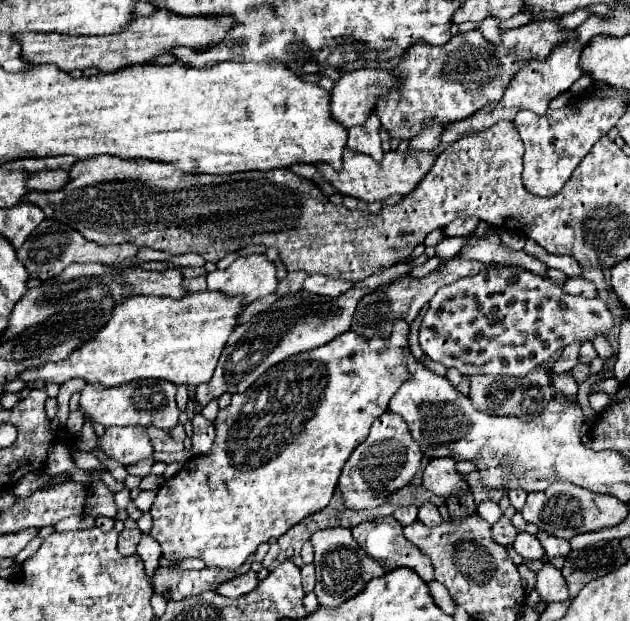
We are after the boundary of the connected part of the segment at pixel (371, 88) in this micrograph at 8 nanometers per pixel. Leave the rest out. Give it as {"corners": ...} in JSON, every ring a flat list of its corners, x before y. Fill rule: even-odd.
{"corners":[[353,70,335,80,329,92,329,110,345,128,363,124,379,96,395,88,395,78,385,70]]}

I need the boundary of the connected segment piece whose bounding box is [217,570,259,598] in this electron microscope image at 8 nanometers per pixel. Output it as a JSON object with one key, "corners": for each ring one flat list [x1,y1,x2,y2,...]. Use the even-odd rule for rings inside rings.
{"corners":[[249,570,247,574,235,576,235,580,229,580,227,584,223,584,223,588,217,588,217,592,223,594,223,596,227,596,227,598,239,598,239,596,251,592,257,584,259,584,257,572]]}

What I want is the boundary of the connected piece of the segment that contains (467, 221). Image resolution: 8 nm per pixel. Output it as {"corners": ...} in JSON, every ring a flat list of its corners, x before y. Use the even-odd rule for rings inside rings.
{"corners":[[465,216,465,218,457,218,455,222,451,222,449,226,445,226,445,234,447,236,471,236,479,226,479,220,475,216]]}

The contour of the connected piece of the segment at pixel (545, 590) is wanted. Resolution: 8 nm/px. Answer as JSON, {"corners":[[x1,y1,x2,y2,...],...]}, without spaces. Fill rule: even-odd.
{"corners":[[543,564,543,568,537,572,537,584,535,584,535,592,541,596,541,600,549,602,565,602,569,598,567,586,561,578,561,572,551,566,551,564]]}

